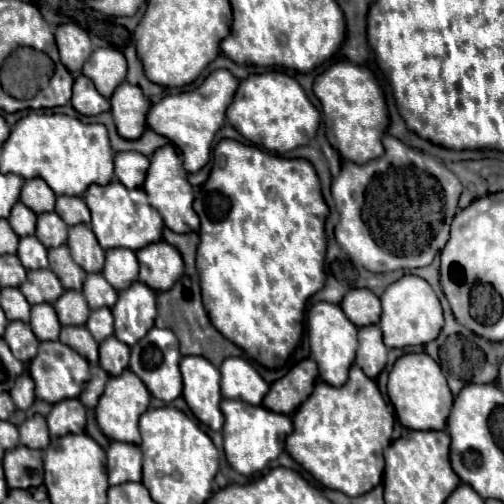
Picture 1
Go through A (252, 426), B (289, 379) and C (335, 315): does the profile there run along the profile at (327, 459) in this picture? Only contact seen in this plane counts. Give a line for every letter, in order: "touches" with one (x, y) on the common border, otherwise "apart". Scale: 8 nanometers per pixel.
A: touches (290, 434)
B: touches (305, 399)
C: touches (337, 386)

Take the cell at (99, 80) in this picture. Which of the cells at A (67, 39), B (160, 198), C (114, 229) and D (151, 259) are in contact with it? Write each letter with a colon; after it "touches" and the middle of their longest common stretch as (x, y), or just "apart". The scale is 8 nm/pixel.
A: touches (87, 59)
B: apart
C: apart
D: apart

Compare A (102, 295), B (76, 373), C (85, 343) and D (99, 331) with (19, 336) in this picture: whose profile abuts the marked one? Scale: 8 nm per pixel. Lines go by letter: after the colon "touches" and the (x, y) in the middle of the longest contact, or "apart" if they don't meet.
A: apart
B: touches (36, 353)
C: apart
D: apart

